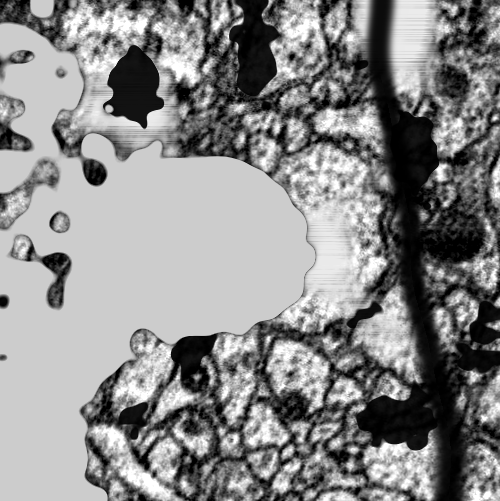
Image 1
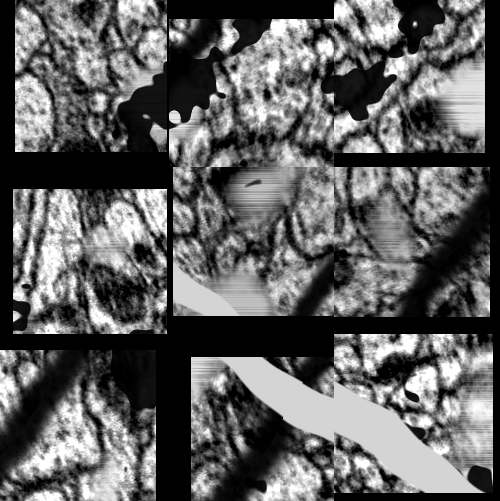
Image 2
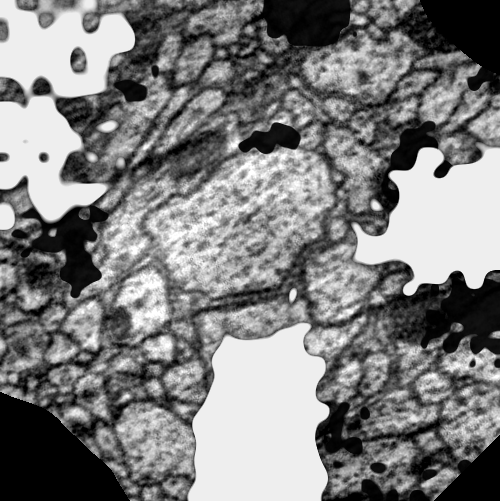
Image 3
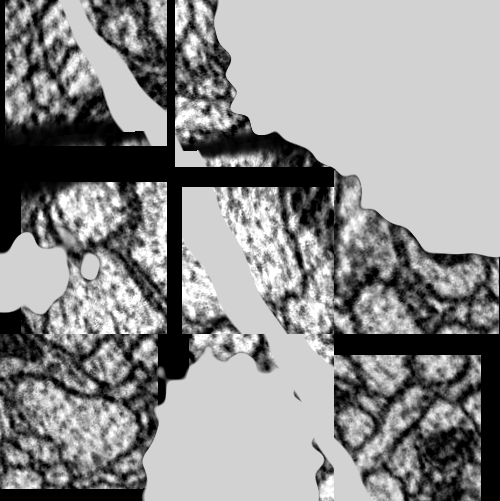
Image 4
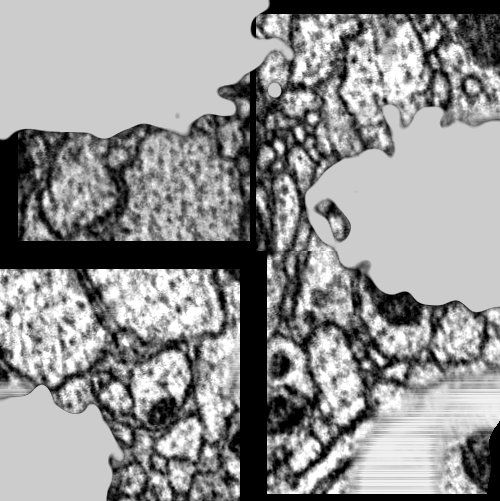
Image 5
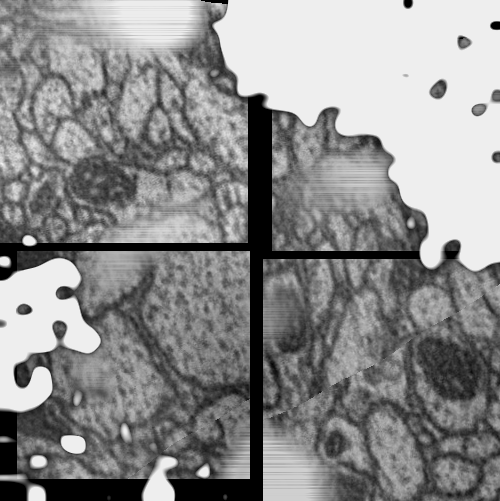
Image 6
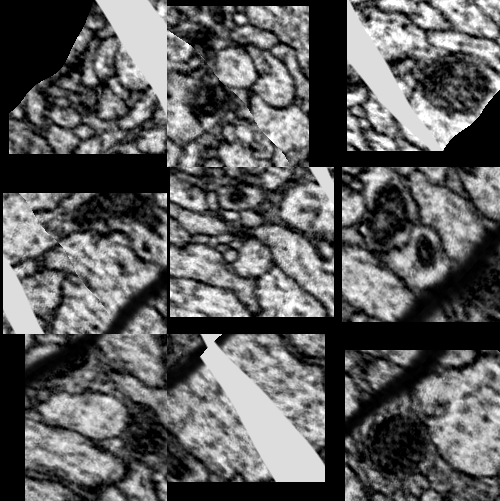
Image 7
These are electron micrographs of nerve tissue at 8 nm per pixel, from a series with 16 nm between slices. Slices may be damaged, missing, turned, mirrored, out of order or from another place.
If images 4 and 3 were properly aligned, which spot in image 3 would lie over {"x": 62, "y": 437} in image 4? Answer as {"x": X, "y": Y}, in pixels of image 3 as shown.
{"x": 173, "y": 466}

